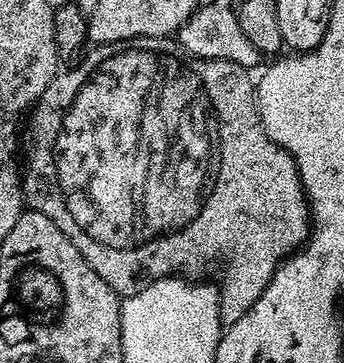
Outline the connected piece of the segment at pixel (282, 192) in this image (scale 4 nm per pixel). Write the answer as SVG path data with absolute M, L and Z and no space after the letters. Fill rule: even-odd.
M134 37L124 41L114 41L107 46L111 48L111 53L97 65L87 65L86 63L91 63L93 59L84 56L68 73L66 71L56 73L47 90L35 102L29 117L29 123L37 123L41 119L36 113L49 113L49 117L45 115L45 121L49 121L49 125L43 125L39 129L37 125L29 125L29 131L49 133L49 135L39 135L39 139L43 139L44 143L47 139L45 145L57 143L59 147L63 141L63 151L69 149L67 153L77 153L77 149L83 149L85 153L87 149L93 147L93 177L89 179L93 181L93 185L89 189L73 189L73 193L77 191L75 195L77 203L71 203L71 207L67 207L67 211L61 213L69 213L69 217L73 217L75 223L62 225L61 231L65 231L73 247L81 251L85 263L89 263L89 267L93 267L93 271L97 271L97 275L101 275L101 279L105 279L105 283L109 283L109 287L113 287L113 291L123 299L140 293L145 286L159 281L162 277L182 275L187 279L195 279L200 276L198 273L219 265L219 281L217 280L219 319L224 326L237 323L237 319L241 319L241 315L245 315L245 311L249 311L249 307L257 303L261 291L265 291L269 279L273 279L273 275L279 270L279 264L287 260L292 253L302 249L311 232L313 224L311 206L307 204L307 196L295 161L290 153L286 153L280 145L273 143L273 139L269 139L259 118L259 107L255 100L256 82L253 77L251 81L252 74L242 65L232 61L193 57L171 37ZM87 197L93 199L93 203L83 201Z

